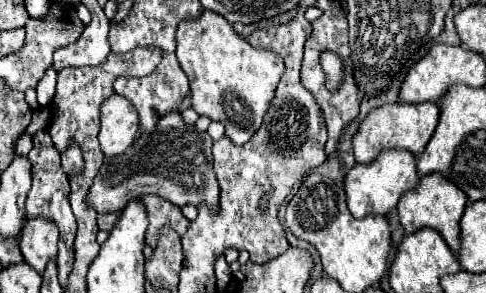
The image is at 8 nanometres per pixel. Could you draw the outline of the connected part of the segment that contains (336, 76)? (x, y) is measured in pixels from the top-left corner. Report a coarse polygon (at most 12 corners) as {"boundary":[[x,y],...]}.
{"boundary":[[325,52],[329,90],[337,90],[345,78],[343,60]]}

